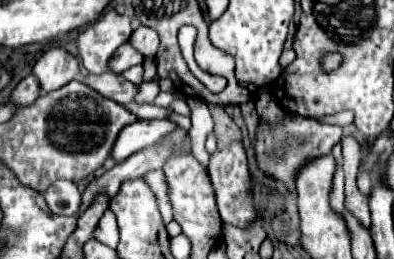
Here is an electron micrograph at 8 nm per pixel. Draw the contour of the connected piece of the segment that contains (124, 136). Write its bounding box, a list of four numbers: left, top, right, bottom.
[111,119,177,161]

